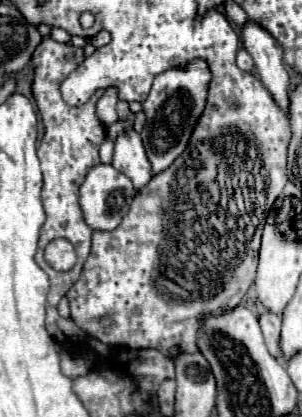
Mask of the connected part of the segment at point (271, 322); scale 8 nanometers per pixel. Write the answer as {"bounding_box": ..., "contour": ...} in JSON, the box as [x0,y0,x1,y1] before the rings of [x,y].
{"bounding_box":[259,312,283,360],"contour":[[[263,312],[263,314],[259,316],[259,324],[261,324],[263,336],[265,336],[265,344],[267,344],[269,354],[281,360],[281,358],[283,358],[283,352],[281,352],[281,346],[279,346],[281,318],[279,318],[279,316],[275,316],[273,312]]]}

